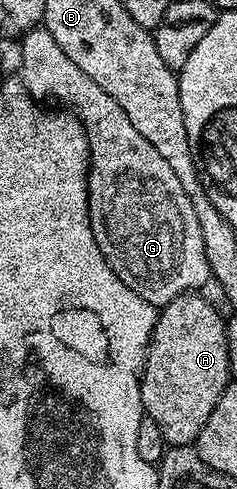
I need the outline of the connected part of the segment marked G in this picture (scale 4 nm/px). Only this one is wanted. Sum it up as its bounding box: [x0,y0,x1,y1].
[20,29,212,309]

